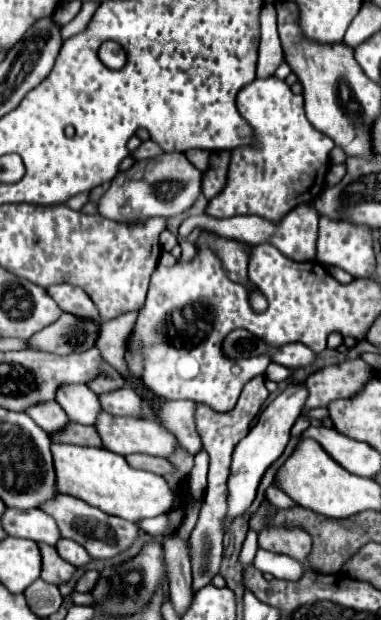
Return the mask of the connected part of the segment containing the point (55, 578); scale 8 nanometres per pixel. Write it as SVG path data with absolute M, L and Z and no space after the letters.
M40 543L38 547L40 547L40 553L42 553L42 575L40 577L46 583L52 583L52 585L68 583L72 579L72 575L76 573L76 567L70 565L70 563L66 563L58 555L56 547L44 545L44 543Z

